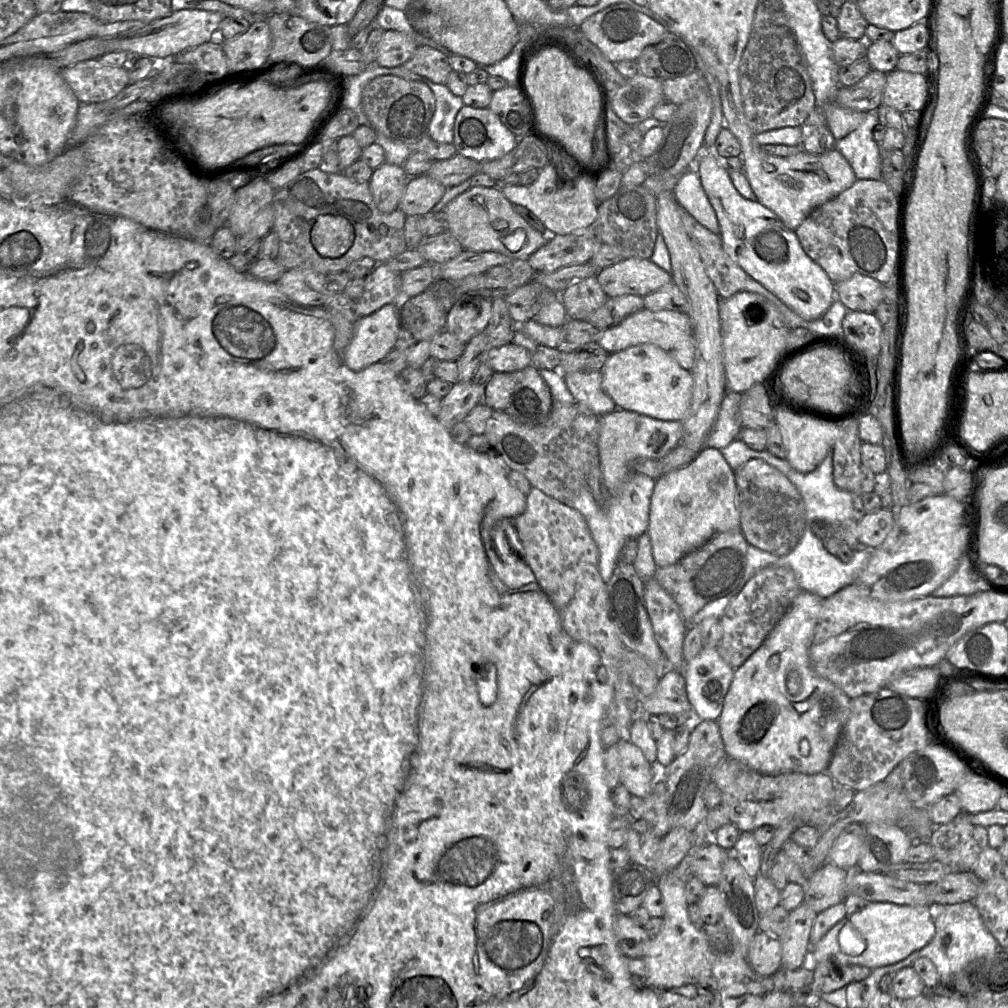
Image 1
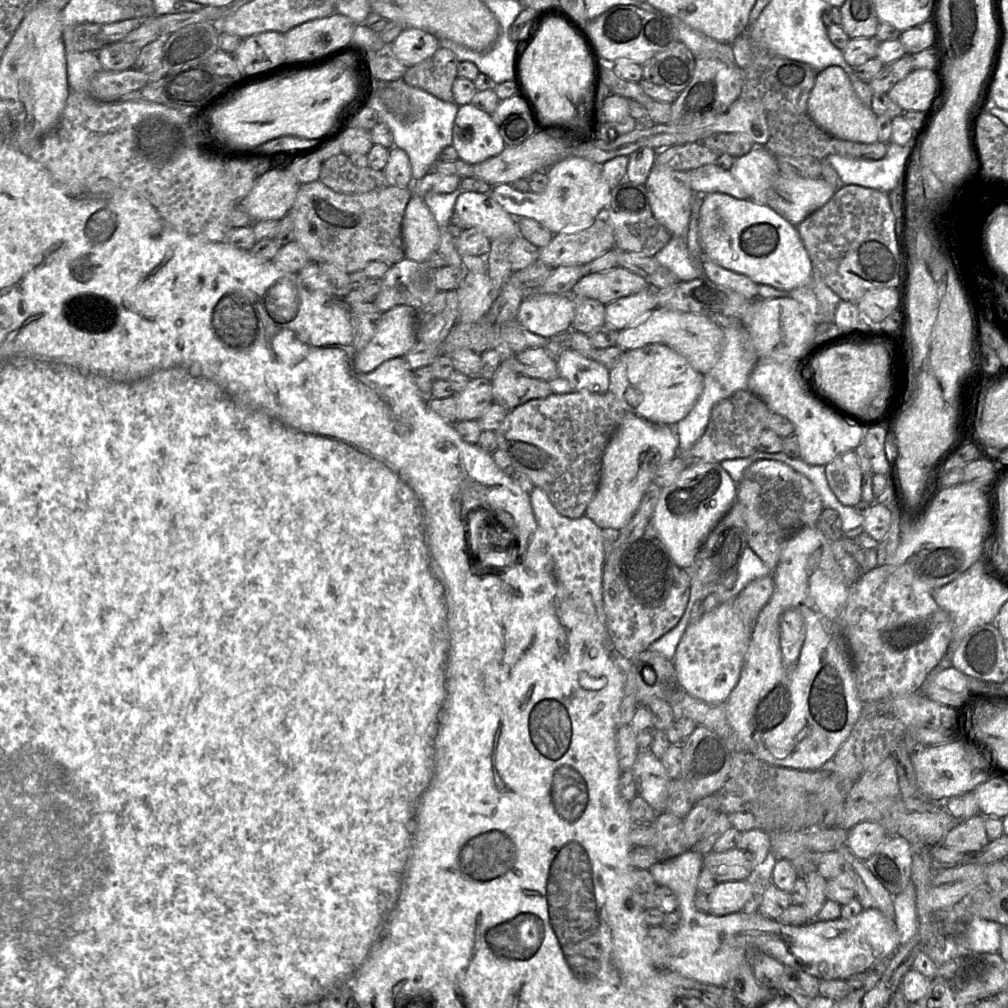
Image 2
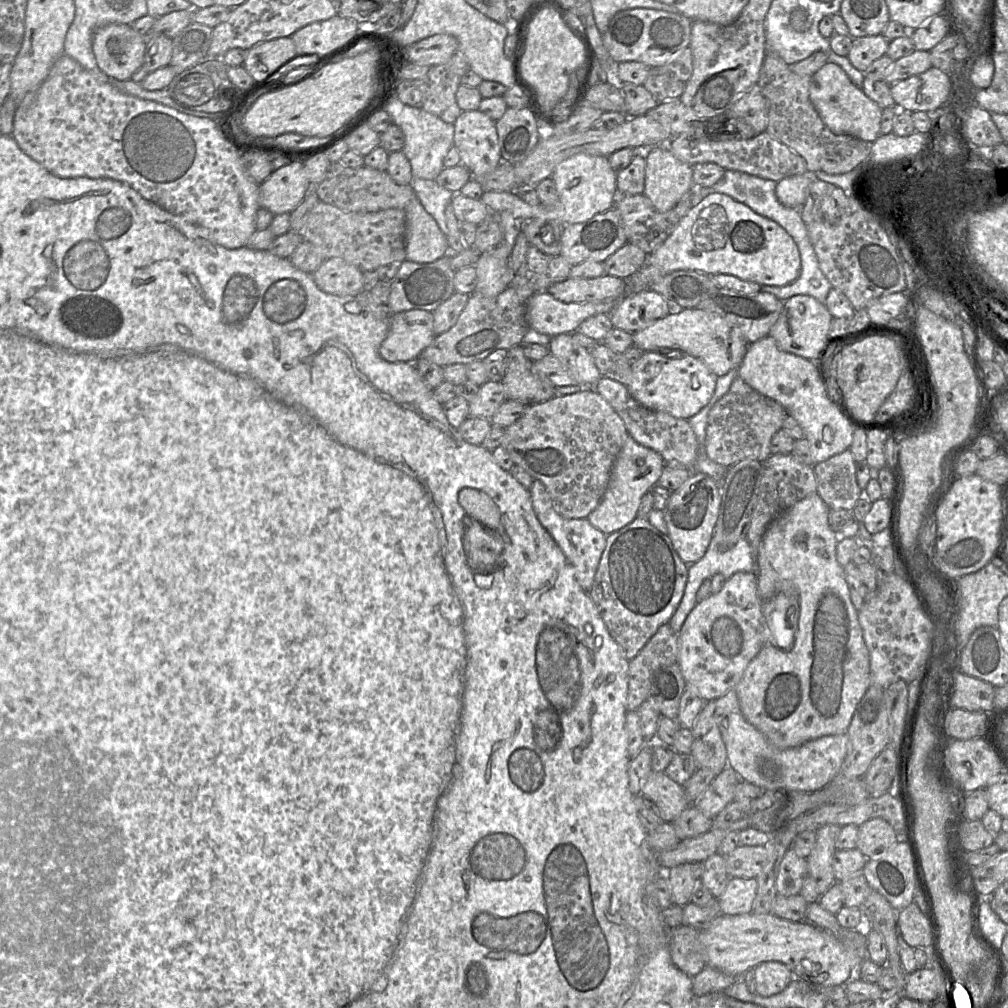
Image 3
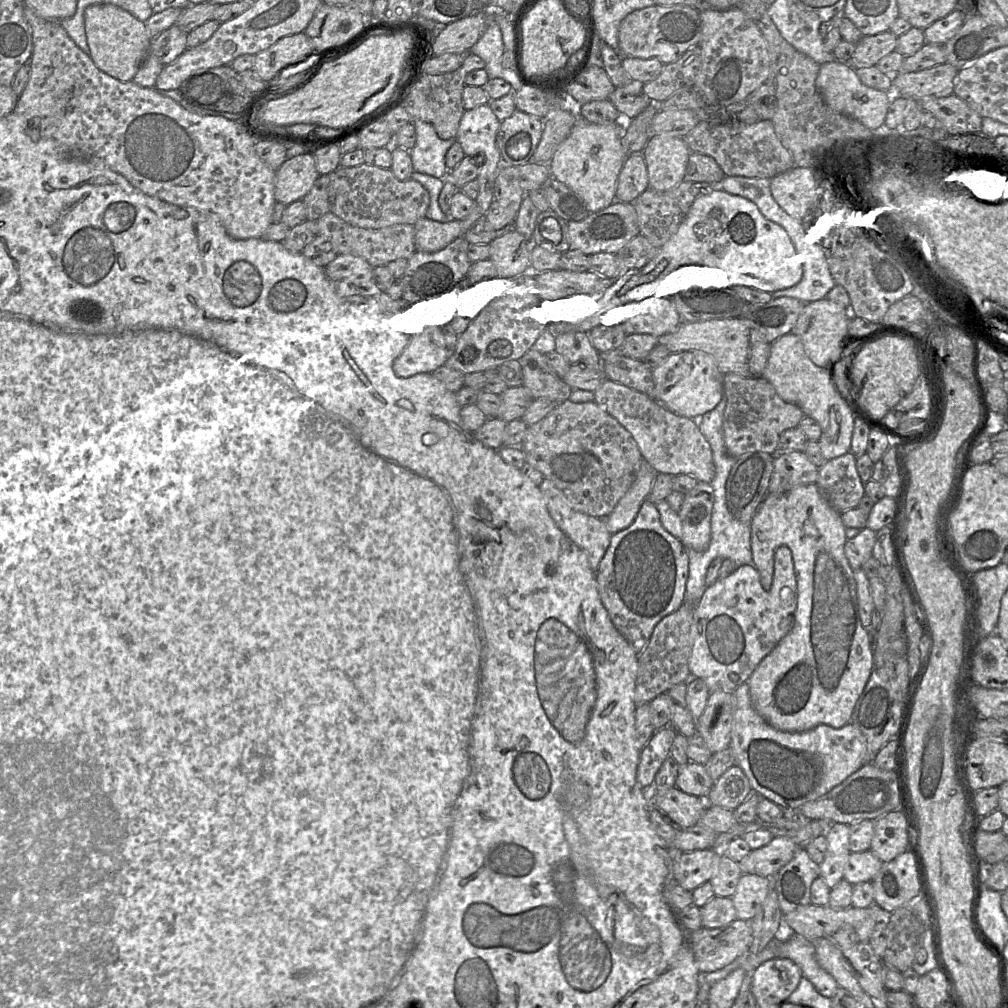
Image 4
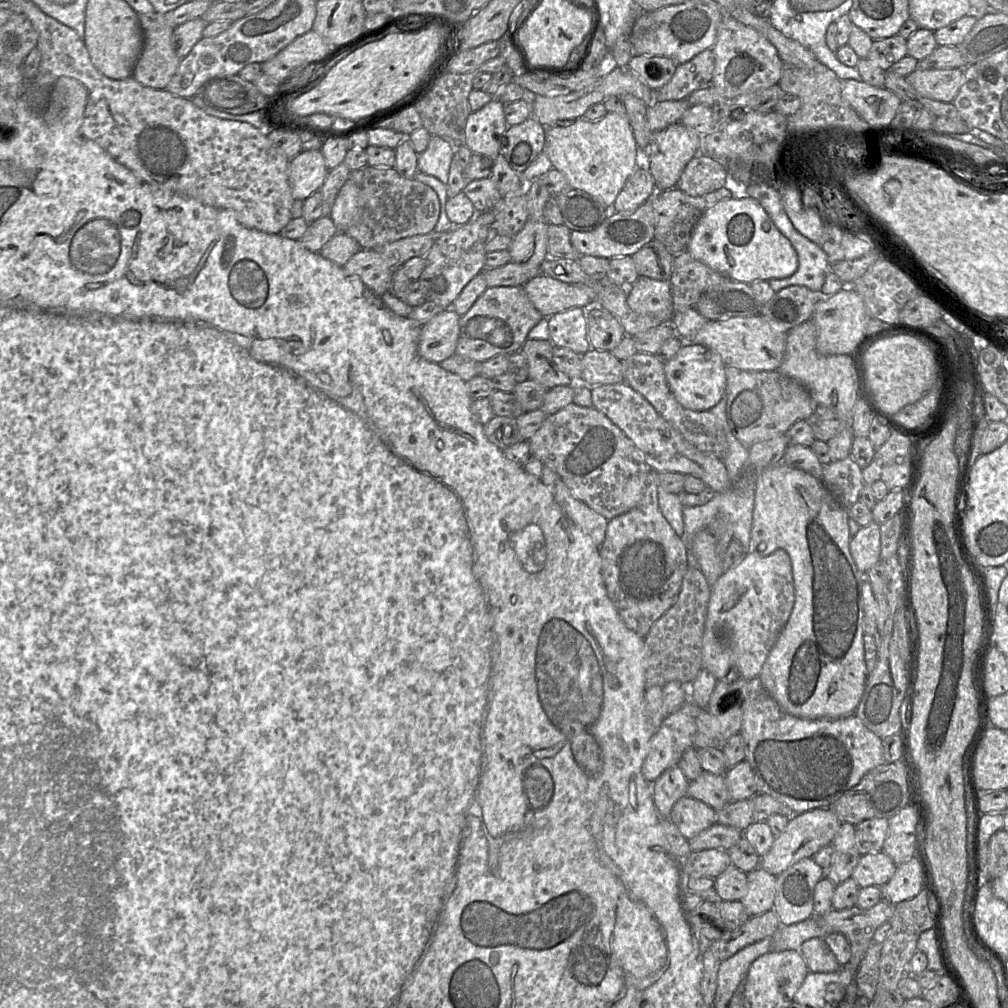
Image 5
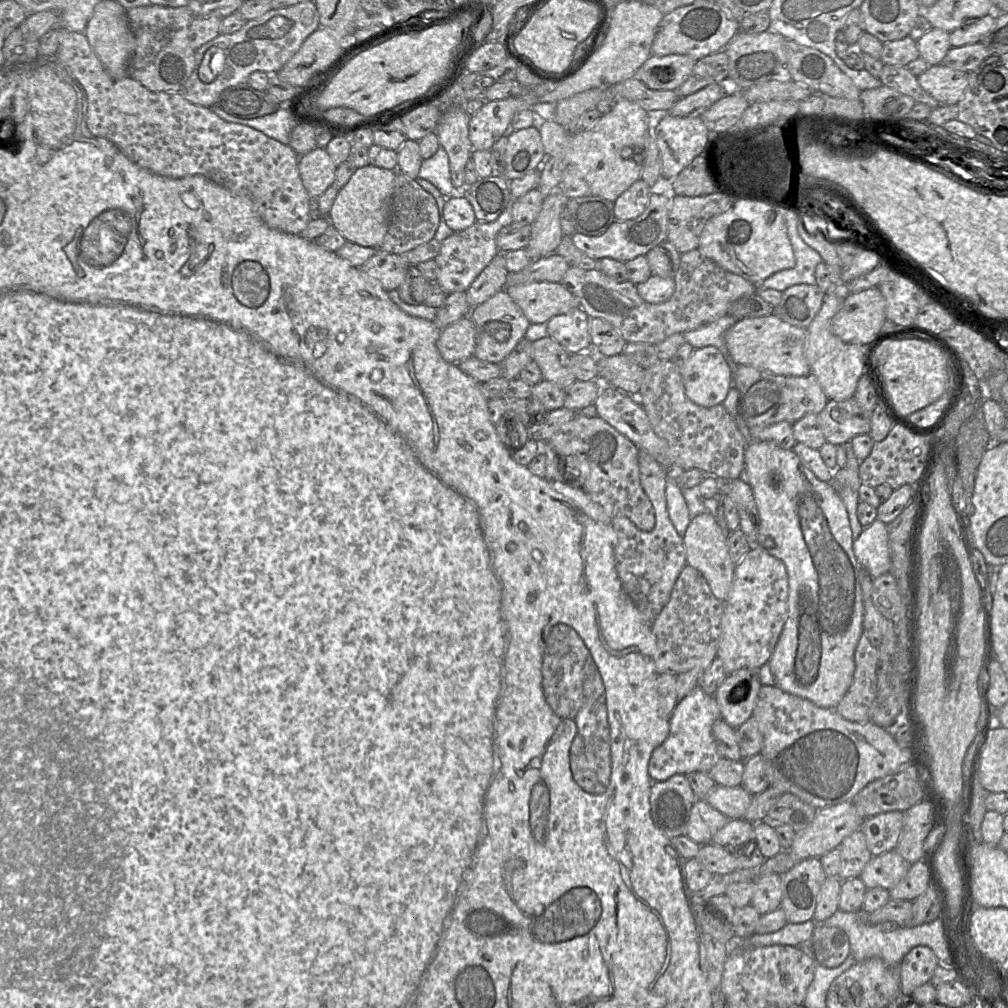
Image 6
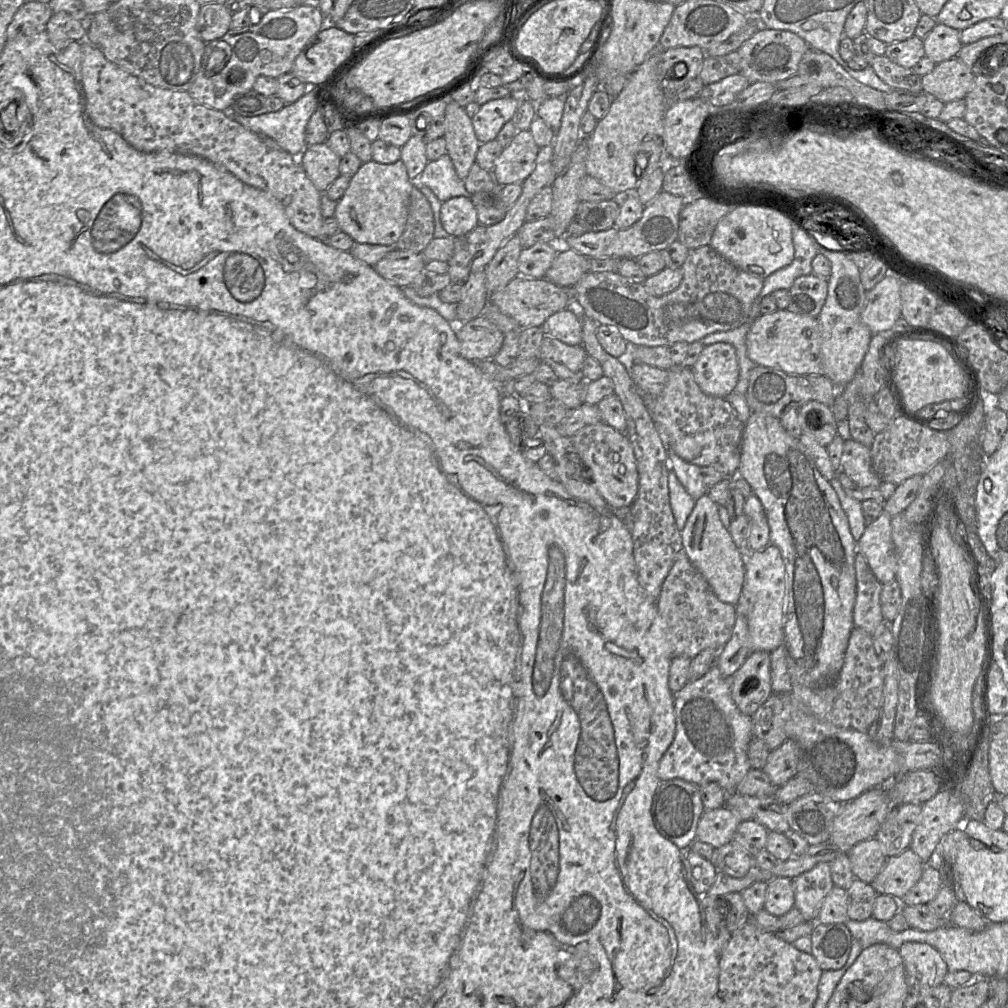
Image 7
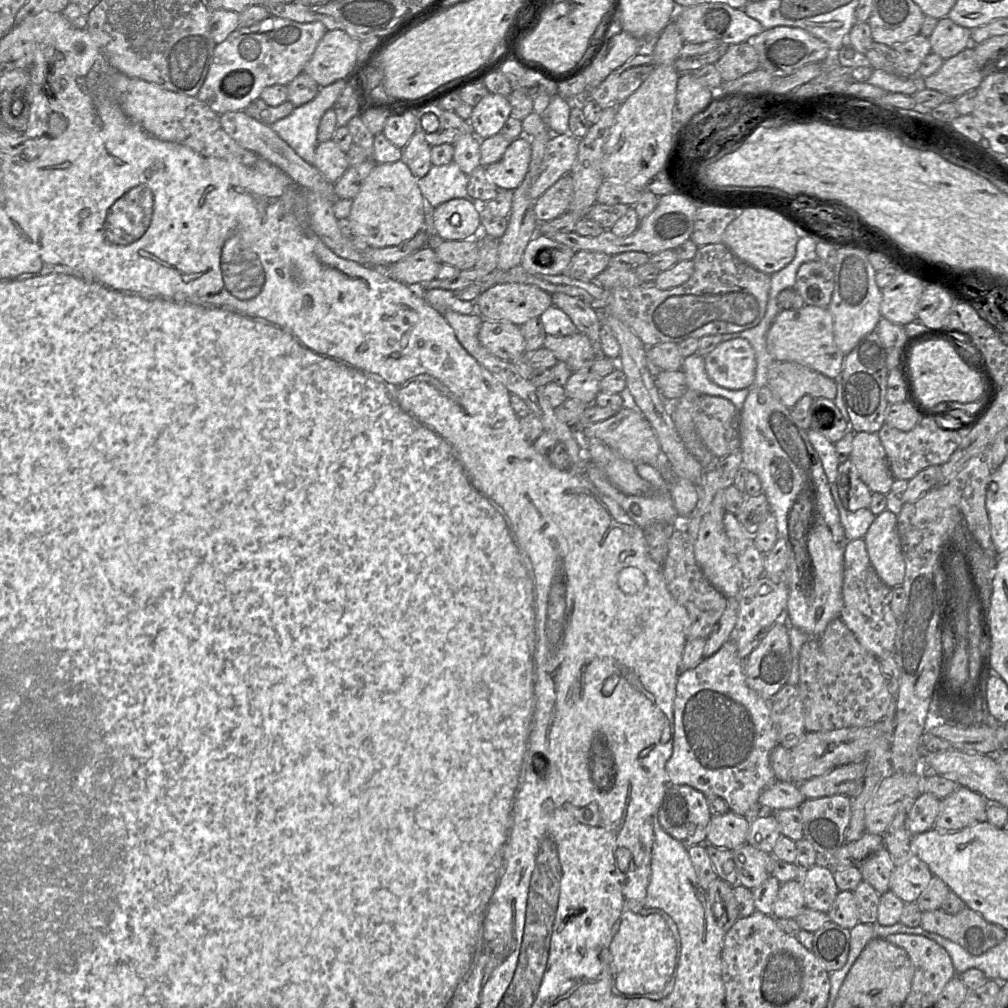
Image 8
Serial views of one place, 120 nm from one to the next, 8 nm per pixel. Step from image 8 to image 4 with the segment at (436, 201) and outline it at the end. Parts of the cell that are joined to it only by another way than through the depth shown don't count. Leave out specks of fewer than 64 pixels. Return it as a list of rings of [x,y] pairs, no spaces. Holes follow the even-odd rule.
[[[412,119],[416,143],[410,150],[413,169],[436,178],[444,179],[449,173],[445,156],[456,138],[441,139],[434,127],[419,119]]]

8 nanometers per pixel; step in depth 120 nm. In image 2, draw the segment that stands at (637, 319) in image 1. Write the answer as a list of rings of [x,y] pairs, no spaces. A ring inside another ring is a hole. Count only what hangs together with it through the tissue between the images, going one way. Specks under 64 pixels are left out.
[[[657,307],[641,320],[618,333],[616,346],[624,352],[650,344],[662,344],[679,355],[699,373],[706,374],[716,364],[723,342],[723,329],[706,316]]]

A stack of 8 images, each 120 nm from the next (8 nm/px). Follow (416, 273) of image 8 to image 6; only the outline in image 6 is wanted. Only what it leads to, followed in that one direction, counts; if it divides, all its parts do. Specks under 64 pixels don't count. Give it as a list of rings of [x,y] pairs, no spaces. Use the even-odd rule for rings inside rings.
[[[377,249],[360,268],[377,279],[386,291],[390,291],[401,285],[409,265],[414,264],[408,264],[399,254]]]

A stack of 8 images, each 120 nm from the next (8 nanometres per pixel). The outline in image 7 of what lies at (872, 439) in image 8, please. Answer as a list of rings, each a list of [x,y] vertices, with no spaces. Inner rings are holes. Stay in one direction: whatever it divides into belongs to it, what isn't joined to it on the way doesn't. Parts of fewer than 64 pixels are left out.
[[[852,438],[844,443],[840,468],[861,487],[879,488],[882,484],[872,465],[870,447]]]

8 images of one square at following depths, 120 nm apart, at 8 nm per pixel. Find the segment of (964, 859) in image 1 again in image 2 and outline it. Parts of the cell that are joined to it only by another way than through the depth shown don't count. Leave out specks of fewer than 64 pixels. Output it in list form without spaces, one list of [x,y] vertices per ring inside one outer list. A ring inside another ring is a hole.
[[[979,813],[959,820],[957,825],[944,836],[941,844],[953,850],[968,853],[981,849],[989,841],[984,816]]]

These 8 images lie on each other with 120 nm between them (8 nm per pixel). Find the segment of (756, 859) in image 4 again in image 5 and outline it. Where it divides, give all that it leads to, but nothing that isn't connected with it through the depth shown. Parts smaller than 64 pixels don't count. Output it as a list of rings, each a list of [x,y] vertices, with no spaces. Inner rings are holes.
[[[830,808],[810,810],[789,818],[785,831],[777,838],[770,850],[760,857],[759,867],[778,876],[804,858],[813,858],[820,849],[831,845],[842,822]]]

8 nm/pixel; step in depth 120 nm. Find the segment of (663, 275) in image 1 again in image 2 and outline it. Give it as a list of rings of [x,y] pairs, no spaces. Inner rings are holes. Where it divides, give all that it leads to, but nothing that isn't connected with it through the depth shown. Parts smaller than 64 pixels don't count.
[[[617,266],[585,274],[573,286],[570,295],[591,298],[607,305],[648,288],[649,284],[643,277]]]

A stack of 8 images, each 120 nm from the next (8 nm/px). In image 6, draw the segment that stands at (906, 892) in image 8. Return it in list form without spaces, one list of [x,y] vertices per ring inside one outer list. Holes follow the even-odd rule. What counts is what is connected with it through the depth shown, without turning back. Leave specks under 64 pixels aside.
[[[892,850],[873,856],[859,878],[867,890],[872,888],[890,890],[905,877],[910,865],[899,853]]]

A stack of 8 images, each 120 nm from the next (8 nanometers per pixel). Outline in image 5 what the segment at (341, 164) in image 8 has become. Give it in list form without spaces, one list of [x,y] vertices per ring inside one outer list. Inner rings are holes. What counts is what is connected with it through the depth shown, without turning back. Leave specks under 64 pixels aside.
[[[320,150],[301,151],[289,161],[289,184],[295,200],[305,200],[322,187],[329,170]]]

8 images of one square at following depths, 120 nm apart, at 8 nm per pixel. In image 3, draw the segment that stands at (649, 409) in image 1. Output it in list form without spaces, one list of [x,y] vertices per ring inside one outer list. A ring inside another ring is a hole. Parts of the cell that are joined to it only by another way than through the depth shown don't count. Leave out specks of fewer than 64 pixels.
[[[645,351],[631,368],[632,376],[627,387],[637,402],[648,409],[666,412],[675,418],[686,420],[709,403],[718,378],[702,360],[673,351]]]

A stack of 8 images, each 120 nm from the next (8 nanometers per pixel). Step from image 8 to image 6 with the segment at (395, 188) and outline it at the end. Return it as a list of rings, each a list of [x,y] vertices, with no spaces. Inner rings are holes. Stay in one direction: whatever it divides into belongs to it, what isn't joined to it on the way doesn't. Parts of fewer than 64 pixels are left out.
[[[372,164],[357,168],[348,182],[339,190],[328,220],[346,239],[365,247],[380,248],[386,235],[390,217],[390,202],[396,170]]]

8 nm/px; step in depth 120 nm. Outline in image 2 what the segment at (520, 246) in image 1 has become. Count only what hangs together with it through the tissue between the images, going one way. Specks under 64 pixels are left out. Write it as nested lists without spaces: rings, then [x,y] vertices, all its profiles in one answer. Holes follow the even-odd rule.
[[[463,191],[456,199],[454,214],[467,227],[475,227],[490,240],[512,242],[521,236],[517,218],[506,212],[489,193]]]

